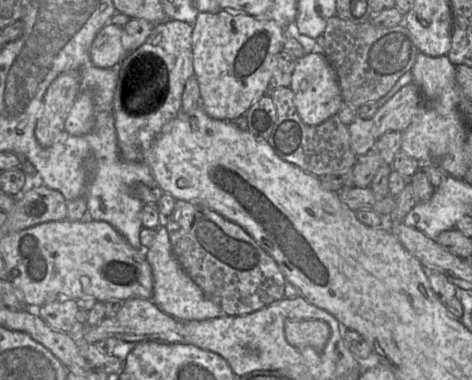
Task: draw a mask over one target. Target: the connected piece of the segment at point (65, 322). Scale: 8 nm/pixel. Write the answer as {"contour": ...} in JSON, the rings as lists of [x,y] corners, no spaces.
{"contour":[[[75,299],[52,301],[41,307],[27,305],[22,311],[39,316],[51,328],[63,333],[72,333],[86,325],[77,322],[80,308]]]}

